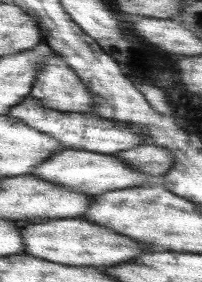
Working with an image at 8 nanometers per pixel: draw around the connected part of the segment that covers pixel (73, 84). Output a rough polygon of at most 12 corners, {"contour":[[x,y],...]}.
{"contour":[[59,56],[43,60],[29,96],[91,113],[94,93]]}

